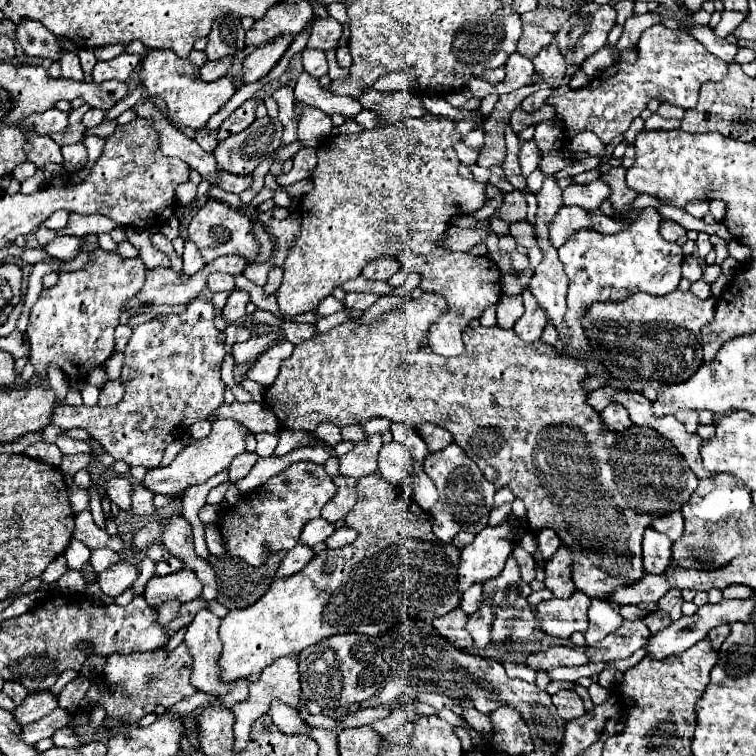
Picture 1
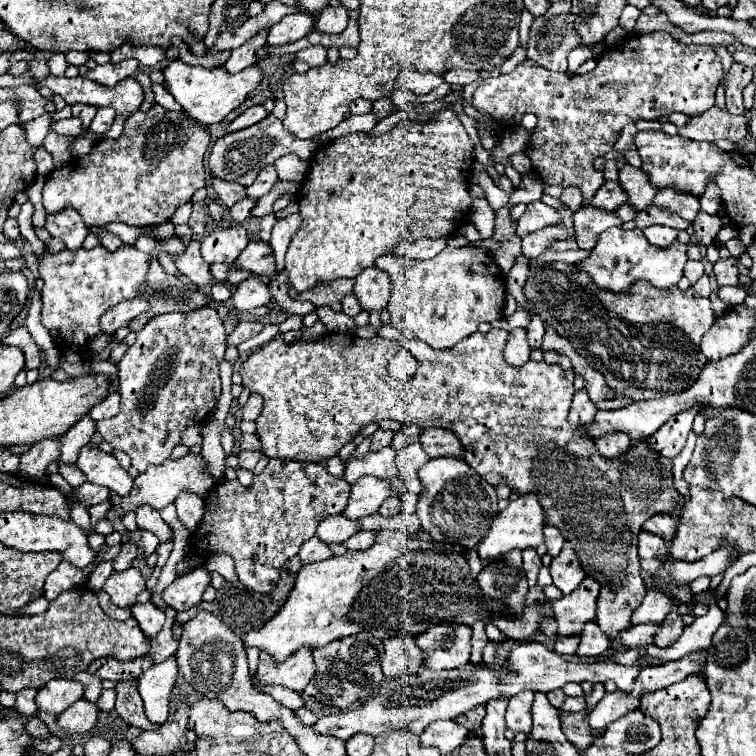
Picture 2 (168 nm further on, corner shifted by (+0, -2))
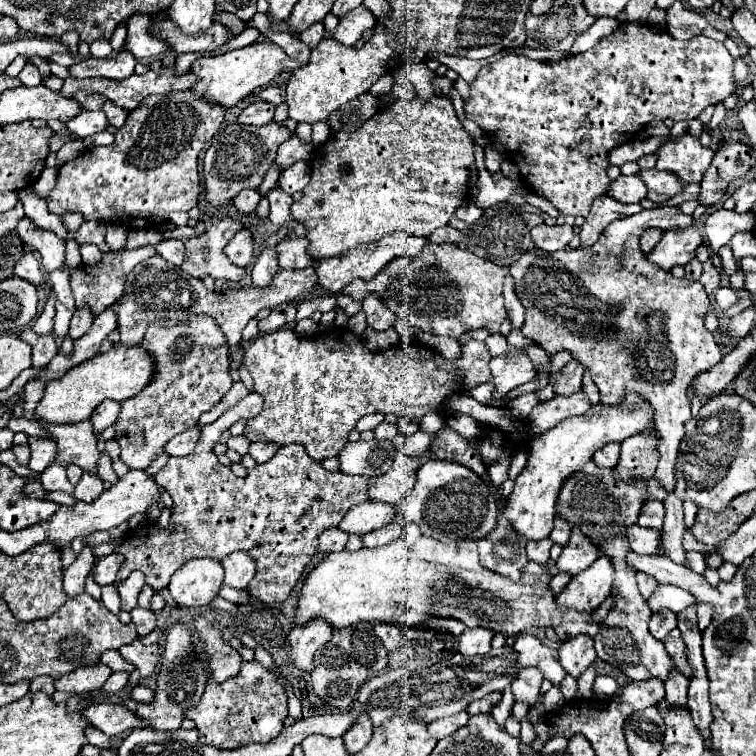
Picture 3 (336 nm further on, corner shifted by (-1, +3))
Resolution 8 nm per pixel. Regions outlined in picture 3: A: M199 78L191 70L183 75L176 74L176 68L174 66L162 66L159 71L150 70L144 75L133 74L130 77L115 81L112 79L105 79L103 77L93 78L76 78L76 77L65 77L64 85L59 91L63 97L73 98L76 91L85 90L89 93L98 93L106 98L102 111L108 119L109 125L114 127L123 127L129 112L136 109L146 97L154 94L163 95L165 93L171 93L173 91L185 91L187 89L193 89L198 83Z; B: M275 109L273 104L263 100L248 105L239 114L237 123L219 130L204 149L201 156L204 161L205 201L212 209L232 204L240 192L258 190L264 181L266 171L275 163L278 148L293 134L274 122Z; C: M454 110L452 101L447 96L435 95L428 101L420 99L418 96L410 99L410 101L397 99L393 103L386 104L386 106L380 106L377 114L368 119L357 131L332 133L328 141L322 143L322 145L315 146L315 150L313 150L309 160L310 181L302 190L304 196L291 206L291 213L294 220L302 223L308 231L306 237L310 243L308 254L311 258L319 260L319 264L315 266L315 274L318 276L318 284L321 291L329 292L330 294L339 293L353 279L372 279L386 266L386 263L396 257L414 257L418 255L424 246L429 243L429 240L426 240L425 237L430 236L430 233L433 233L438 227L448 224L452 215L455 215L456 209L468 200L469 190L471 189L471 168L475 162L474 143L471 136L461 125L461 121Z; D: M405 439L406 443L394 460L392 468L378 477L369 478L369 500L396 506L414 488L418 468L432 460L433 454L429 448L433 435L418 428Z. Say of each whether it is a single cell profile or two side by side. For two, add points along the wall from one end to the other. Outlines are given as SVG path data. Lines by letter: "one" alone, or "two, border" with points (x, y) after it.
A: two, border (106, 100), (109, 99), (128, 112)
B: two, border (273, 122), (261, 126), (237, 123)
C: two, border (424, 238), (403, 231), (392, 232), (377, 240), (360, 243), (340, 254), (319, 260)
D: two, border (429, 451), (419, 455), (400, 453)

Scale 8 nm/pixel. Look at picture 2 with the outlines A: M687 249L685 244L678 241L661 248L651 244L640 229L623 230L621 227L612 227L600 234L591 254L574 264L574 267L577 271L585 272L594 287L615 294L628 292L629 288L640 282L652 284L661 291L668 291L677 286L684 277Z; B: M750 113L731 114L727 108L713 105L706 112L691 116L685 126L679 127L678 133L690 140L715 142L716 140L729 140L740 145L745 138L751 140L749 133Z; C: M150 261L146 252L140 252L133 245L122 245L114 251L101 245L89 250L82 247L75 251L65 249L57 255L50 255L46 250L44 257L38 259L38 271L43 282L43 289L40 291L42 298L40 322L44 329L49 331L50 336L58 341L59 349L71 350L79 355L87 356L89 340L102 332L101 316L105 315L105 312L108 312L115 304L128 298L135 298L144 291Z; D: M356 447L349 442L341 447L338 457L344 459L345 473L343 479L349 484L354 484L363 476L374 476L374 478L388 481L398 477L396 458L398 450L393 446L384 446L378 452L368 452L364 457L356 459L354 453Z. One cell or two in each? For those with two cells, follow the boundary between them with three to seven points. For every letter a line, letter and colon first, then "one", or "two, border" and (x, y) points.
A: one
B: one
C: one
D: one

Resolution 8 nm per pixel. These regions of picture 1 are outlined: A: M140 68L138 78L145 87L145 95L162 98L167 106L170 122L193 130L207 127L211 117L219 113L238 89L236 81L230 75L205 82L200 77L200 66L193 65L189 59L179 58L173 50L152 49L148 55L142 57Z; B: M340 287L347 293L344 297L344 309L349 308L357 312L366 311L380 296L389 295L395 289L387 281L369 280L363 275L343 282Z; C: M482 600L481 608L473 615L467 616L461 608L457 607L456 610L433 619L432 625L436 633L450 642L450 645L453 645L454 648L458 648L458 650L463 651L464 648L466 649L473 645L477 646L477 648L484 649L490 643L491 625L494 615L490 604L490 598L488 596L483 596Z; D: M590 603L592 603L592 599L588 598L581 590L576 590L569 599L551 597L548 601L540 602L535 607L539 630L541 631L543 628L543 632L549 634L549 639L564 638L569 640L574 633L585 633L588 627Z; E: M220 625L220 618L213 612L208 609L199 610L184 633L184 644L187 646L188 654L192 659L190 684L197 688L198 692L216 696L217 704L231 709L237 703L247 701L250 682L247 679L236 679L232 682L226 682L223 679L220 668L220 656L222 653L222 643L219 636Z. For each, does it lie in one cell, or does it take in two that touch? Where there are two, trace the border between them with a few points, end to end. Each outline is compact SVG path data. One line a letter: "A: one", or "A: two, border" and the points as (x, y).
A: one
B: two, border (347, 293), (349, 291), (371, 292), (379, 296)
C: two, border (468, 616), (465, 628), (472, 637), (474, 644)
D: one
E: one

